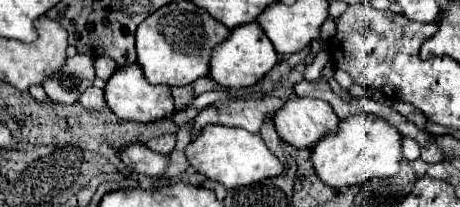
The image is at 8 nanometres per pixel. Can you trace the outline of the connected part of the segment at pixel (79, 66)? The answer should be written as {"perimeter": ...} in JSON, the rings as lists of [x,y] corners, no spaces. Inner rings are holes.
{"perimeter":[[[78,53],[66,61],[64,69],[44,83],[44,91],[50,101],[70,105],[76,103],[88,87],[92,87],[94,79],[94,59],[90,55]]]}

